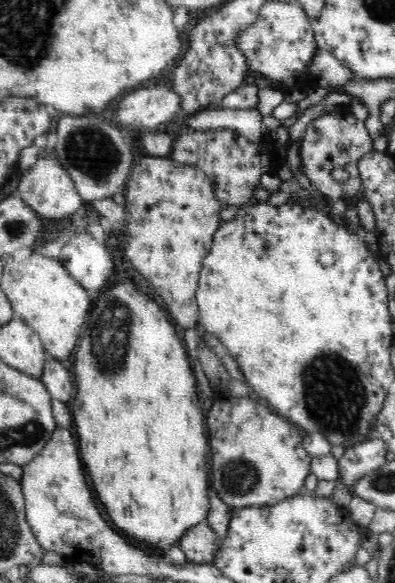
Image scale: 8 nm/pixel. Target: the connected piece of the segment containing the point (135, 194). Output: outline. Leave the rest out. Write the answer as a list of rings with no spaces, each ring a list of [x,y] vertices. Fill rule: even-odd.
[[[147,156],[146,158],[142,158],[138,164],[132,166],[131,173],[128,176],[129,181],[125,181],[126,189],[123,193],[126,196],[126,207],[128,212],[128,220],[126,227],[124,228],[126,237],[125,257],[127,257],[127,259],[133,263],[135,270],[141,273],[141,277],[139,277],[140,282],[143,281],[142,284],[146,283],[147,281],[151,283],[153,291],[155,291],[155,293],[161,297],[161,301],[167,305],[167,311],[171,313],[171,316],[169,317],[173,317],[173,321],[175,321],[175,323],[177,323],[181,329],[189,329],[189,327],[194,329],[193,325],[195,325],[195,327],[199,325],[199,323],[197,323],[198,306],[196,303],[196,290],[201,272],[201,264],[204,256],[206,256],[210,250],[214,233],[219,229],[219,226],[223,222],[221,220],[222,203],[215,197],[211,180],[207,177],[207,175],[205,175],[205,172],[201,171],[196,166],[180,165],[178,162],[172,162],[171,159]]]

